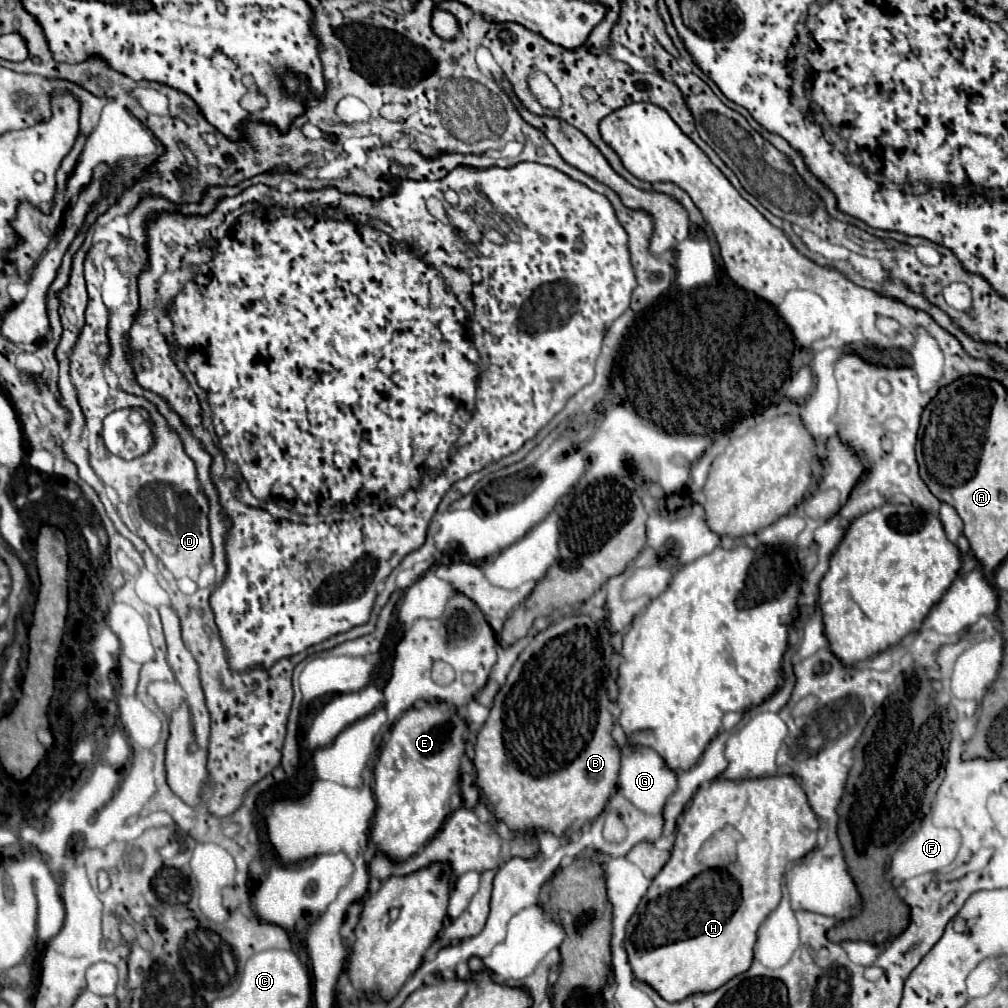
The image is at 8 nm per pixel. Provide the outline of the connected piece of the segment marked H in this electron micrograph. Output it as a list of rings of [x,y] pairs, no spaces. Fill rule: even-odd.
[[[782,774],[782,776],[746,778],[746,780],[738,780],[738,782],[736,782],[736,780],[728,780],[728,778],[716,778],[716,780],[712,780],[712,782],[702,784],[702,786],[698,788],[696,796],[692,798],[692,806],[688,808],[688,812],[684,812],[684,816],[682,816],[682,820],[680,820],[680,832],[678,832],[678,836],[676,836],[676,842],[674,842],[670,860],[668,860],[666,866],[656,874],[652,886],[648,888],[648,894],[646,894],[644,900],[640,902],[640,908],[638,908],[638,912],[636,912],[636,920],[630,922],[628,938],[626,938],[626,950],[628,950],[628,958],[630,958],[630,964],[632,964],[634,976],[636,976],[638,980],[648,982],[664,1000],[676,1002],[676,1000],[684,1000],[684,996],[690,996],[692,992],[710,992],[710,990],[716,990],[718,986],[726,984],[726,982],[732,980],[734,976],[746,972],[746,970],[750,968],[750,964],[752,964],[752,958],[754,958],[756,932],[758,932],[760,924],[764,922],[764,918],[778,906],[778,902],[780,902],[780,898],[782,898],[782,874],[784,874],[786,864],[796,862],[796,860],[800,860],[802,856],[806,856],[808,852],[814,850],[816,840],[818,840],[818,830],[820,830],[820,822],[818,822],[816,814],[812,812],[812,806],[808,804],[806,792],[802,790],[800,782],[798,782],[794,776]],[[726,824],[734,826],[734,828],[742,834],[742,840],[738,842],[738,858],[726,862],[724,868],[708,868],[708,866],[704,866],[704,864],[698,860],[698,852],[700,852],[700,848],[704,846],[704,842],[710,840],[710,838],[714,836],[714,832],[722,830]]]

